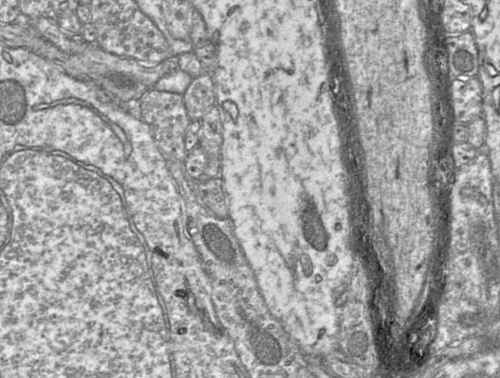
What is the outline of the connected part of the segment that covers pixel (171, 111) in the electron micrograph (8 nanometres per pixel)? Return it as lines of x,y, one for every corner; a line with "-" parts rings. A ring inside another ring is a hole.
152,88
139,102
141,119
149,126
166,162
184,162
184,137
191,120
183,96

